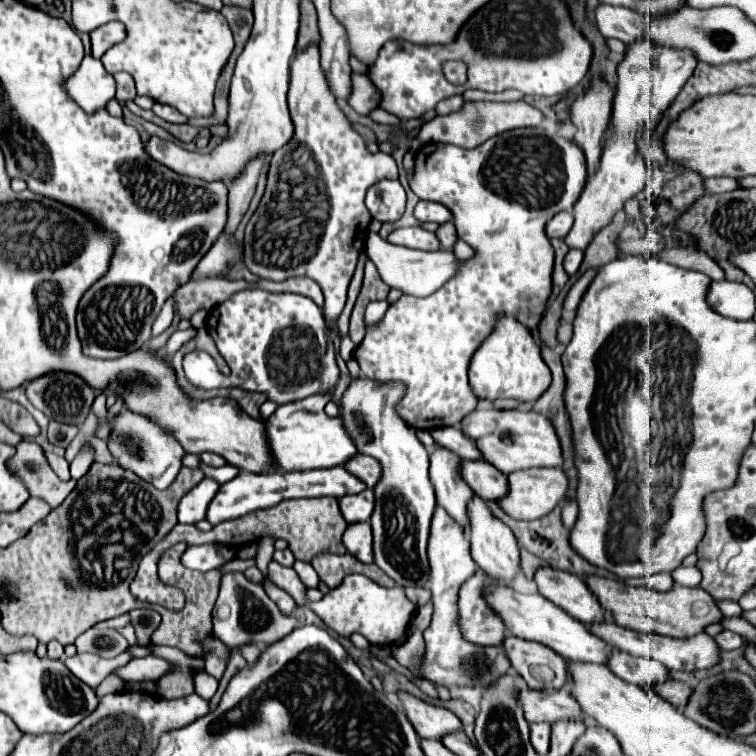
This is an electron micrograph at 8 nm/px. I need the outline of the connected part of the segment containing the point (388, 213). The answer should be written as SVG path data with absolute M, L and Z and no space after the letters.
M379 180L367 190L365 204L373 218L395 222L405 210L405 190L399 180Z

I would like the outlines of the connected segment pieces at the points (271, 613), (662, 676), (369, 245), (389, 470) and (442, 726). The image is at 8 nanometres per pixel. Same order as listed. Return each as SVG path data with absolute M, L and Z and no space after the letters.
M243 572L223 574L221 592L213 608L213 632L229 650L239 650L245 644L257 644L267 648L289 632L293 632L295 628L297 620L293 616L283 614L277 604L265 594L261 584L249 582Z
M617 650L617 656L613 656L613 664L609 664L609 668L621 680L637 684L645 690L671 680L671 674L663 664L657 664L655 660L641 660L639 656L629 656L621 650Z
M375 232L367 234L365 252L375 262L385 284L389 284L391 288L399 288L403 294L413 294L413 296L433 294L447 280L451 280L459 272L459 268L463 266L463 260L459 260L451 250L441 248L435 252L423 252L423 250L413 250L413 248L405 248L405 246L395 246L395 244L383 240Z
M361 378L353 380L343 394L343 402L341 402L343 414L341 416L345 420L345 428L353 432L353 438L357 440L357 446L361 448L361 452L377 458L383 466L381 482L377 484L377 488L373 488L375 512L371 516L371 528L373 528L373 538L375 538L375 564L387 576L391 576L399 586L425 588L429 582L429 574L431 574L429 558L427 558L427 538L429 538L429 524L431 524L431 516L435 508L435 492L429 480L429 454L425 446L415 436L415 430L409 428L409 424L405 424L405 420L397 416L397 412L393 412L393 404L397 404L401 396L403 396L401 384L379 386L379 384L369 384L369 380L361 380Z
M399 692L399 698L407 710L407 716L417 730L417 734L425 740L443 740L443 736L463 730L463 722L447 708L435 708L419 698L413 698L405 692Z

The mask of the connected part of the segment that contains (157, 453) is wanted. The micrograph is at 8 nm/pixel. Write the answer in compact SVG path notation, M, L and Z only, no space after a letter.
M123 408L117 416L111 418L109 426L111 426L111 434L107 440L107 448L115 458L115 464L135 472L141 480L153 484L157 490L165 490L177 478L183 466L181 460L185 456L185 450L181 448L177 438L173 434L167 434L153 418Z

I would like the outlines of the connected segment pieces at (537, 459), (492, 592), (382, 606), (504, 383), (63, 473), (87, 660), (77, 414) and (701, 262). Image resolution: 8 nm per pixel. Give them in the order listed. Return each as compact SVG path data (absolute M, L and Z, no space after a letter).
M495 408L473 410L463 422L463 430L467 432L469 438L475 440L477 446L481 446L481 452L485 452L485 460L505 474L527 468L563 466L563 450L559 446L559 436L555 432L555 426L547 416L541 416L535 410L529 412L495 410Z
M516 578L511 586L493 586L487 590L489 606L505 620L507 630L523 640L539 642L551 650L555 650L559 656L571 662L591 662L591 664L607 664L611 654L615 652L613 646L609 646L605 640L597 638L589 632L585 624L569 616L565 610L557 608L551 600L543 598L536 590L534 580L521 580Z
M349 574L343 578L343 582L333 588L329 594L325 594L319 601L311 602L309 608L321 618L331 630L335 630L341 636L351 636L353 632L363 634L371 644L379 646L391 646L401 632L405 632L411 614L415 610L415 604L411 604L403 588L383 588L377 582L371 582L363 574Z
M497 314L491 334L471 356L469 384L477 400L515 398L519 402L535 402L549 386L549 368L541 360L541 348L531 330L517 318Z
M47 454L47 460L49 460L53 472L59 476L59 480L69 480L69 478L71 478L71 476L69 476L69 464L67 464L67 460L65 460L63 456Z
M123 652L113 660L105 660L97 654L75 654L73 658L65 658L63 664L87 686L97 688L103 682L103 678L107 678L111 674L111 668L115 668L115 666L119 668L121 664L127 664L129 660L131 660L129 652Z
M59 370L47 372L47 374L43 374L43 376L27 382L25 384L25 392L27 392L29 402L37 410L41 410L43 414L47 414L51 420L65 422L65 424L75 424L75 426L83 424L85 416L91 410L93 398L95 398L95 390L81 376L75 376L73 372L59 372Z
M665 250L665 252L659 254L659 258L663 258L665 262L671 262L675 266L681 266L685 270L703 272L703 274L707 274L715 282L725 280L723 268L719 268L719 264L715 264L709 256L705 256L705 252L685 252L685 250L673 252L673 250Z

